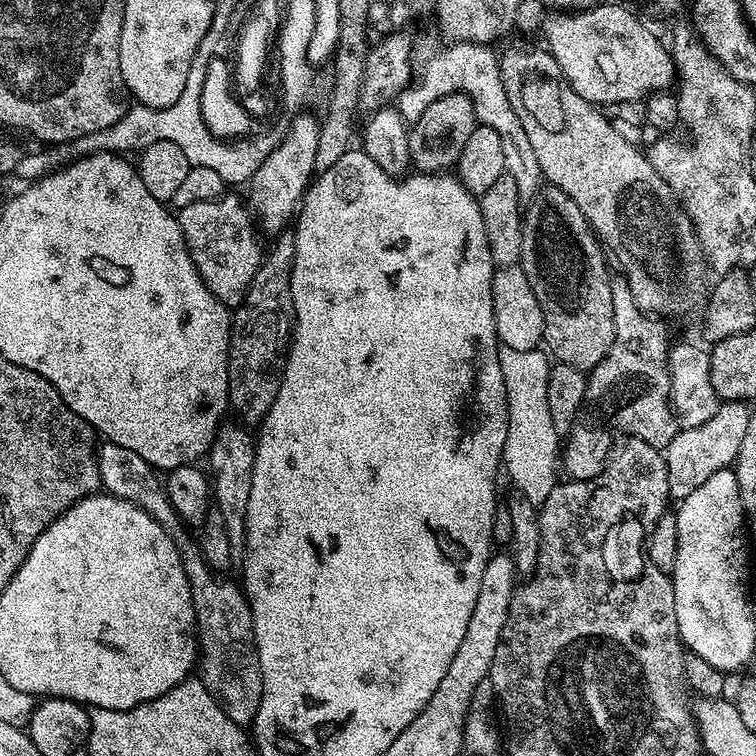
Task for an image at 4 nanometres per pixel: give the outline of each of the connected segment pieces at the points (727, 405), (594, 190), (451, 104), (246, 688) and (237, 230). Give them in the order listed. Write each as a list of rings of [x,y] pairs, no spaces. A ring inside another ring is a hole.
[[[725,401],[719,405],[717,414],[704,424],[679,429],[677,436],[663,449],[668,471],[668,494],[673,501],[684,500],[686,494],[692,494],[712,474],[735,463],[746,436],[751,411],[745,401]]]
[[[512,44],[504,53],[502,51],[499,53],[498,59],[500,61],[500,77],[506,86],[506,98],[510,98],[510,106],[514,110],[514,114],[518,118],[522,130],[526,134],[526,142],[530,142],[530,147],[534,150],[534,158],[538,158],[541,177],[551,187],[561,188],[575,202],[578,210],[582,210],[582,214],[588,220],[588,225],[592,227],[597,240],[610,253],[614,264],[614,259],[616,259],[616,264],[620,267],[621,274],[624,275],[621,276],[623,283],[627,284],[634,302],[641,310],[647,312],[650,316],[663,318],[668,322],[671,322],[670,320],[688,320],[691,316],[696,316],[696,318],[703,317],[704,310],[708,307],[708,297],[710,295],[710,279],[708,280],[710,269],[708,267],[708,260],[704,257],[702,246],[696,237],[692,220],[684,213],[684,207],[680,205],[680,199],[674,194],[674,190],[670,190],[670,186],[664,181],[662,174],[658,174],[658,170],[654,170],[654,166],[650,166],[647,155],[641,149],[639,152],[619,132],[621,129],[613,121],[609,120],[607,115],[597,105],[591,104],[586,98],[582,98],[582,94],[575,92],[570,86],[570,82],[566,82],[562,70],[558,66],[558,62],[554,62],[552,53],[543,47],[540,48],[531,48],[528,44]]]
[[[445,92],[428,101],[426,110],[422,110],[415,117],[416,125],[413,123],[408,130],[408,141],[410,142],[411,167],[420,174],[440,174],[445,170],[455,169],[460,161],[462,146],[466,146],[470,134],[474,134],[477,126],[477,118],[474,114],[474,106],[470,98],[464,92]]]
[[[104,440],[97,447],[96,461],[98,462],[98,472],[100,474],[100,483],[103,491],[109,496],[118,496],[123,500],[136,504],[150,518],[154,518],[170,534],[170,538],[180,549],[180,557],[186,570],[186,578],[189,586],[192,587],[192,605],[196,615],[196,643],[198,645],[198,679],[204,683],[206,690],[222,706],[225,714],[233,720],[234,723],[241,726],[251,725],[253,718],[258,712],[258,702],[262,698],[262,674],[260,673],[260,663],[256,653],[256,643],[254,642],[254,630],[252,629],[252,611],[248,605],[248,598],[244,595],[239,583],[231,584],[228,580],[222,580],[216,572],[208,567],[207,562],[200,552],[199,543],[195,539],[188,537],[189,529],[183,520],[174,510],[170,502],[167,491],[162,487],[162,480],[158,477],[157,469],[152,467],[146,458],[134,450],[126,450],[126,446],[116,444],[112,440]]]
[[[225,194],[214,202],[190,202],[190,206],[178,212],[180,229],[196,267],[196,276],[206,291],[226,306],[235,306],[244,301],[262,259],[261,233],[254,223],[249,205],[241,200]]]

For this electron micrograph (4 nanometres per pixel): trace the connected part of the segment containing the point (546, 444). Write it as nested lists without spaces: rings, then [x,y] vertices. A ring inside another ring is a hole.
[[[501,345],[499,350],[499,366],[506,385],[508,422],[501,465],[512,480],[512,486],[536,507],[544,504],[558,483],[554,472],[560,462],[560,437],[553,428],[546,397],[551,365],[547,353],[541,349],[524,351]]]

